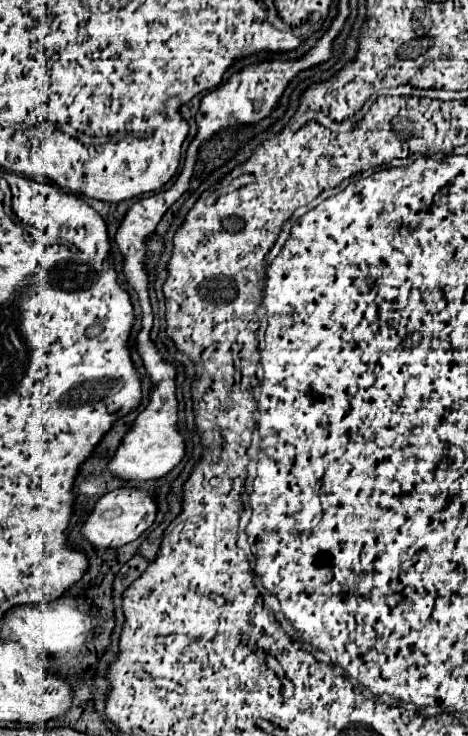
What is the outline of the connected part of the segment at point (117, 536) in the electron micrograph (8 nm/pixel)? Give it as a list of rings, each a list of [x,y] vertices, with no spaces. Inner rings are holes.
[[[118,488],[118,490],[104,494],[94,504],[84,526],[80,528],[80,534],[94,548],[120,548],[136,540],[146,528],[150,528],[154,518],[156,518],[156,504],[148,492],[138,490],[138,488]]]

